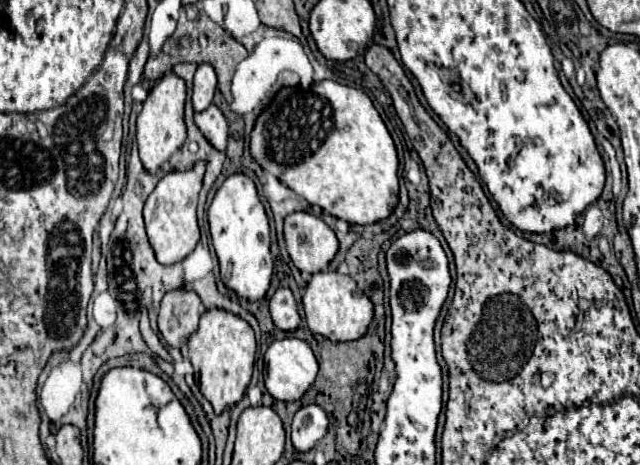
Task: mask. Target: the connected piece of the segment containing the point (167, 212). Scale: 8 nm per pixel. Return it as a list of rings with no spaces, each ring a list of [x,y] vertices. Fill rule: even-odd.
[[[202,161],[194,165],[192,169],[186,169],[184,173],[172,171],[152,191],[144,205],[144,223],[146,223],[146,233],[150,239],[150,245],[156,253],[156,259],[162,265],[174,265],[180,263],[188,253],[194,251],[198,239],[200,239],[200,229],[196,221],[196,203],[198,203],[198,193],[202,187],[202,173],[204,165]]]

